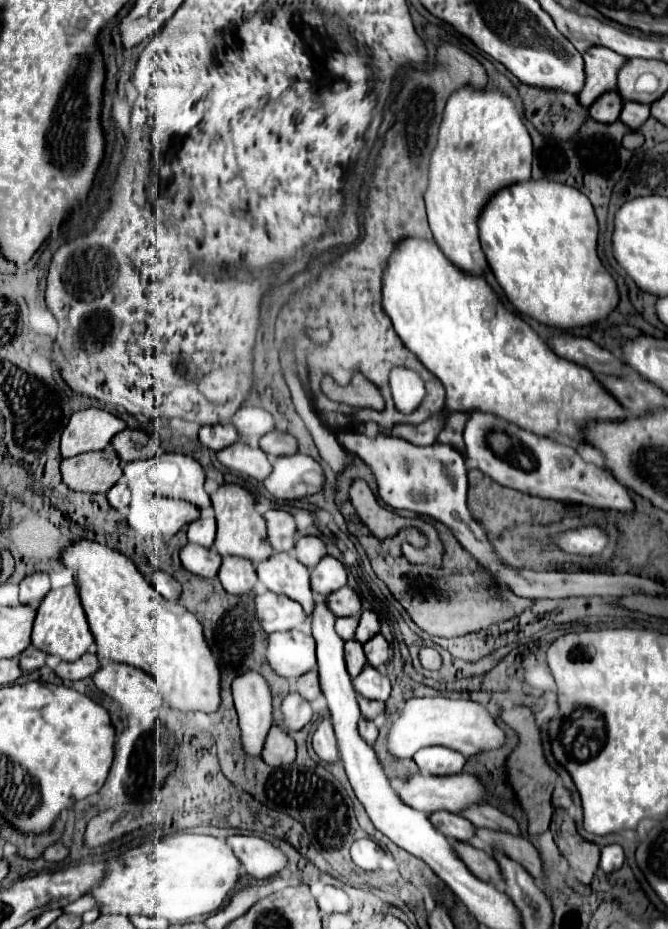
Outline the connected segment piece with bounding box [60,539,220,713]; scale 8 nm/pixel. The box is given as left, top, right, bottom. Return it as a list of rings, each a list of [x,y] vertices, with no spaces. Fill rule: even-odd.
[[[78,539],[70,543],[64,551],[60,551],[60,561],[64,563],[66,569],[72,569],[76,573],[74,583],[84,613],[88,617],[90,631],[98,645],[98,657],[116,663],[126,663],[152,675],[158,681],[158,687],[166,691],[164,701],[174,709],[202,711],[202,713],[214,713],[218,709],[218,695],[220,695],[218,665],[204,641],[202,625],[190,611],[186,611],[178,603],[162,599],[162,595],[158,595],[158,591],[154,591],[154,587],[140,575],[132,559],[106,545],[100,545],[98,541]]]

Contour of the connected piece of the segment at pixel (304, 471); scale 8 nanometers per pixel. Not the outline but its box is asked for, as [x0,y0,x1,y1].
[262,455,324,499]

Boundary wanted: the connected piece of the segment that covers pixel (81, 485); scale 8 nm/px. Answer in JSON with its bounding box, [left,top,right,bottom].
[60,447,122,493]

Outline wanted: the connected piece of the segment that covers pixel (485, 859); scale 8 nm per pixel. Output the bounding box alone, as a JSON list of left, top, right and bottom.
[452,841,502,883]

